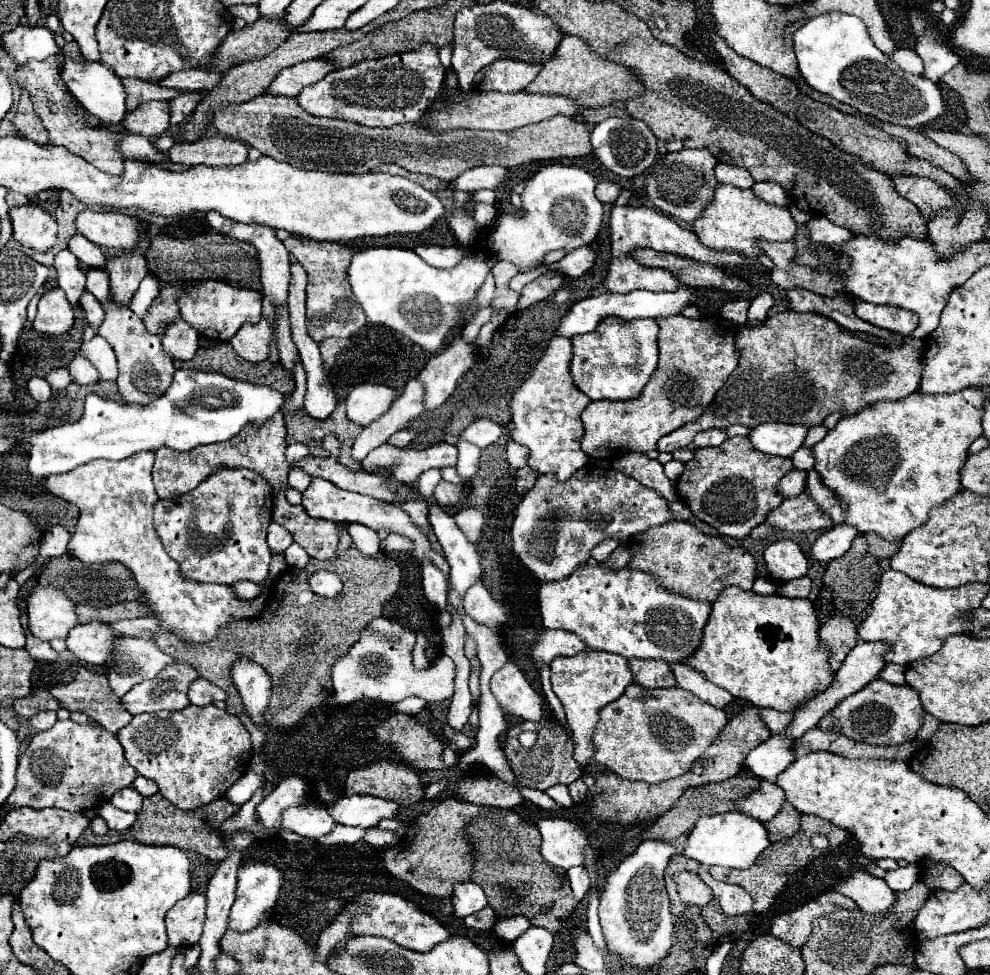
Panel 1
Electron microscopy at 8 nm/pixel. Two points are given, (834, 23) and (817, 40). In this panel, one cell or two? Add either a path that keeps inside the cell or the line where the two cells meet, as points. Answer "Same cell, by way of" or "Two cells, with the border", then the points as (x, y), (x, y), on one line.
Same cell, by way of (828, 35)

